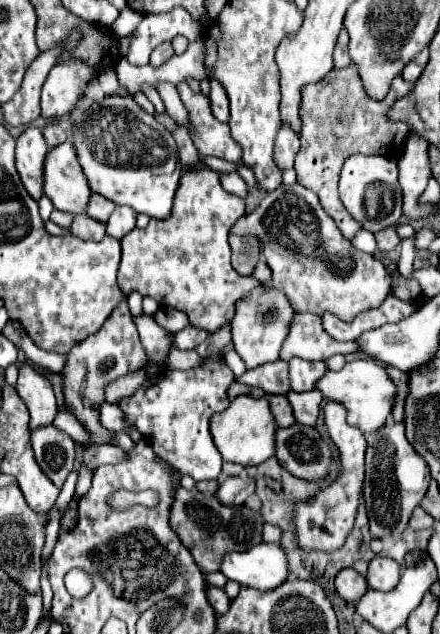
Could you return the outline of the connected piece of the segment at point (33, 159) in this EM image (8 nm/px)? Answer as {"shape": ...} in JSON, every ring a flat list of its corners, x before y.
{"shape":[[27,127,17,139,17,171,35,201,43,195,43,159,47,157,47,151,43,133,37,127]]}

